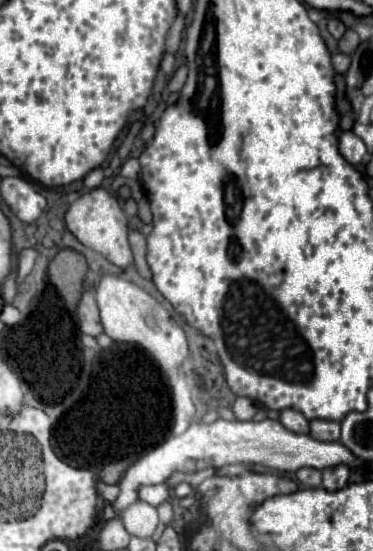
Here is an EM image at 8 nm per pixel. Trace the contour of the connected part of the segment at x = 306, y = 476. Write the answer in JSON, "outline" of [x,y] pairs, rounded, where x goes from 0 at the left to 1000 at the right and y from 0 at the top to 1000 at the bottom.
{"outline":[[[804,849],[794,853],[788,868],[815,878],[820,886],[858,886],[863,882],[863,857],[847,849]]]}

